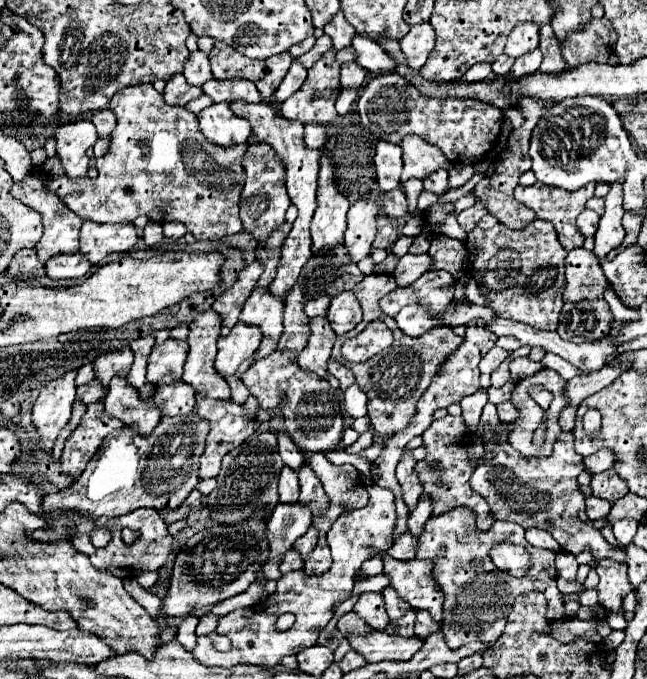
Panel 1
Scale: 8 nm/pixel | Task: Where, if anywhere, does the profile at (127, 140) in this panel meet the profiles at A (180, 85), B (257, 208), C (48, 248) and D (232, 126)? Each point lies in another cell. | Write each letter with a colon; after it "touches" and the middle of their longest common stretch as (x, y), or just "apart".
A: touches (170, 104)
B: touches (242, 188)
C: touches (63, 202)
D: touches (213, 142)

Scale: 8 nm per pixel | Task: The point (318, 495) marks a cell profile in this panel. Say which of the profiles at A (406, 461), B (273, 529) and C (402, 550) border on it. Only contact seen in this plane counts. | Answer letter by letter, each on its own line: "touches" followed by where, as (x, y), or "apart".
A: apart
B: touches (306, 506)
C: apart

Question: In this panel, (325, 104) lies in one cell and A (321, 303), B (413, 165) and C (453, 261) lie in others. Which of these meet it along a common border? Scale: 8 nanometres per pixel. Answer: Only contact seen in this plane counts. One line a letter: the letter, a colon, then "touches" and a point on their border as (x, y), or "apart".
A: apart
B: apart
C: apart

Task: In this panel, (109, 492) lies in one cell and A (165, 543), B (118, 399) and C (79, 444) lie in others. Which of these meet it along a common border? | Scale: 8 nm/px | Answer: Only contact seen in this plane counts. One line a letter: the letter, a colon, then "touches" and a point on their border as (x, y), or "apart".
A: touches (116, 517)
B: touches (140, 432)
C: touches (98, 449)

